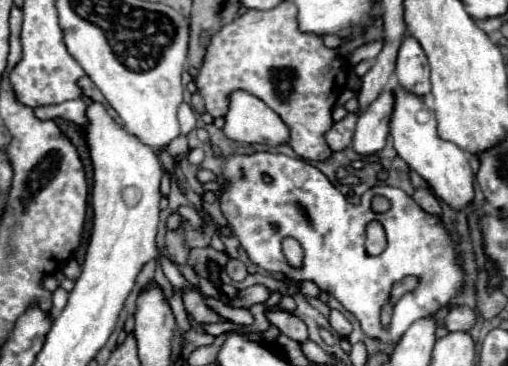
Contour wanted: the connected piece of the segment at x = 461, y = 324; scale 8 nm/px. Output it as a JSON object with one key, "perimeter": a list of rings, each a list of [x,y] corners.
{"perimeter":[[[456,305],[450,309],[448,317],[444,319],[444,325],[448,327],[448,331],[470,331],[476,323],[476,317],[478,313],[474,309]]]}

